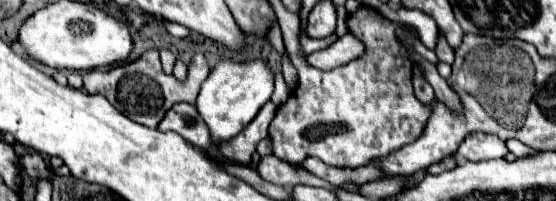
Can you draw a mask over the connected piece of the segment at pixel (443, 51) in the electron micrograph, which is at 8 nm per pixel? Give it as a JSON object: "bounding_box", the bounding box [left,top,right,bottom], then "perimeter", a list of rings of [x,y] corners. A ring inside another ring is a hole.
{"bounding_box":[435,33,453,62],"perimeter":[[[439,33],[439,38],[437,41],[437,46],[435,48],[435,53],[437,54],[438,58],[443,62],[453,62],[453,50],[450,48],[446,38],[443,36],[442,33]]]}

